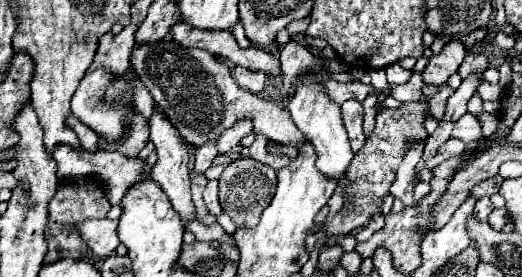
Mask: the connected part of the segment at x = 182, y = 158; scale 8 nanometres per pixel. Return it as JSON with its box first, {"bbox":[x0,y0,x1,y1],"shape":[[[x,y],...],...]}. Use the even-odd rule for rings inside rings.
{"bbox":[150,110,196,222],"shape":[[[154,110],[152,118],[150,118],[150,140],[156,146],[158,152],[158,162],[152,168],[152,180],[158,182],[162,186],[162,190],[168,194],[174,210],[178,212],[178,216],[182,218],[182,222],[190,222],[196,220],[196,210],[194,210],[194,202],[190,196],[190,180],[188,180],[188,150],[186,150],[186,142],[184,138],[178,134],[178,130],[164,118],[164,114],[160,114],[158,110]]]}

